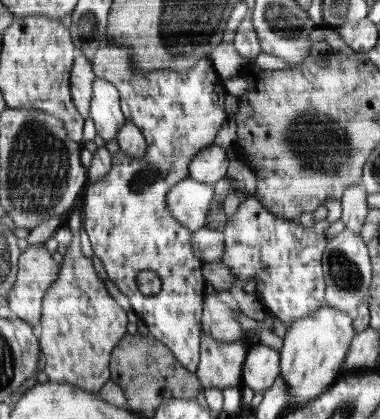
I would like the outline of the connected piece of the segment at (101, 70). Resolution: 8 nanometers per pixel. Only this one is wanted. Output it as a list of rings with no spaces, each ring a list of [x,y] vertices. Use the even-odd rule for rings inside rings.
[[[105,41],[99,52],[91,59],[93,74],[113,84],[120,97],[120,106],[127,120],[132,121],[147,140],[147,153],[141,159],[135,159],[125,153],[119,153],[111,161],[112,169],[102,181],[91,183],[86,190],[83,209],[83,225],[91,240],[94,255],[103,262],[108,278],[117,289],[127,295],[131,309],[145,325],[150,335],[162,341],[167,350],[171,350],[182,363],[182,367],[195,372],[199,367],[199,321],[203,308],[205,291],[204,263],[193,254],[189,245],[189,228],[176,221],[168,211],[165,197],[179,181],[188,178],[188,167],[193,156],[213,143],[217,131],[229,118],[225,112],[225,86],[219,83],[220,75],[213,69],[213,63],[207,59],[197,61],[196,67],[189,71],[157,69],[139,71],[133,67],[131,51],[121,43]],[[151,270],[159,274],[162,288],[157,295],[142,293],[140,281],[143,272]]]

